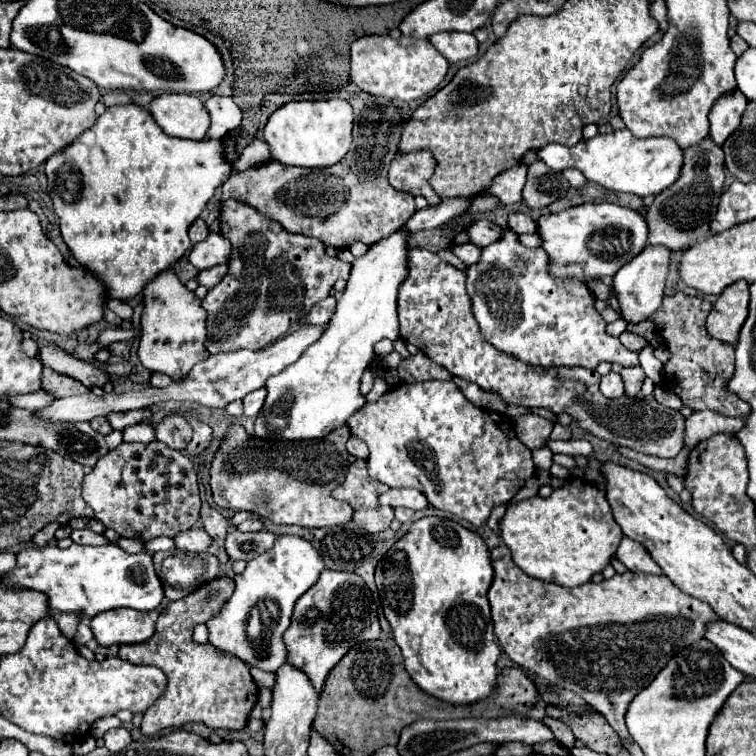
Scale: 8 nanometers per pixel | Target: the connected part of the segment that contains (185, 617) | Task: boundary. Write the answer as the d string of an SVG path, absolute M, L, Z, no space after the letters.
M219 577L201 585L195 593L189 593L185 599L171 601L167 609L157 619L157 631L151 639L143 643L121 645L119 657L129 663L155 665L167 675L167 693L159 697L151 709L143 715L141 733L147 737L157 735L163 729L179 729L185 723L203 723L213 731L239 731L247 725L249 713L259 699L257 683L253 681L249 667L239 661L235 655L215 649L213 645L201 645L191 639L195 625L205 623L211 613L217 613L231 597L233 579Z

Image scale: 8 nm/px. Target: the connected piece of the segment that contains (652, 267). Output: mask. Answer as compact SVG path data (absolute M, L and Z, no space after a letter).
M647 245L631 263L623 265L615 277L613 277L613 289L619 301L619 309L621 309L621 319L625 319L625 323L641 323L645 319L649 319L661 305L663 299L663 287L665 287L665 279L667 279L667 271L669 271L669 263L671 263L671 251L663 249L661 245Z

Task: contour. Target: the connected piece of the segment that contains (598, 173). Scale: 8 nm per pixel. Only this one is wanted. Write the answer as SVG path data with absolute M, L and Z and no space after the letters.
M629 129L597 135L571 147L571 167L579 169L589 181L611 191L633 193L639 197L661 193L667 185L673 185L675 177L679 177L681 163L683 151L671 141L671 137L639 139Z

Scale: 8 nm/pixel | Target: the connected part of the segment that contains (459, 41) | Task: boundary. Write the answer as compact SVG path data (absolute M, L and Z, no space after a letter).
M435 33L429 41L449 63L473 59L479 47L475 35L471 33Z

